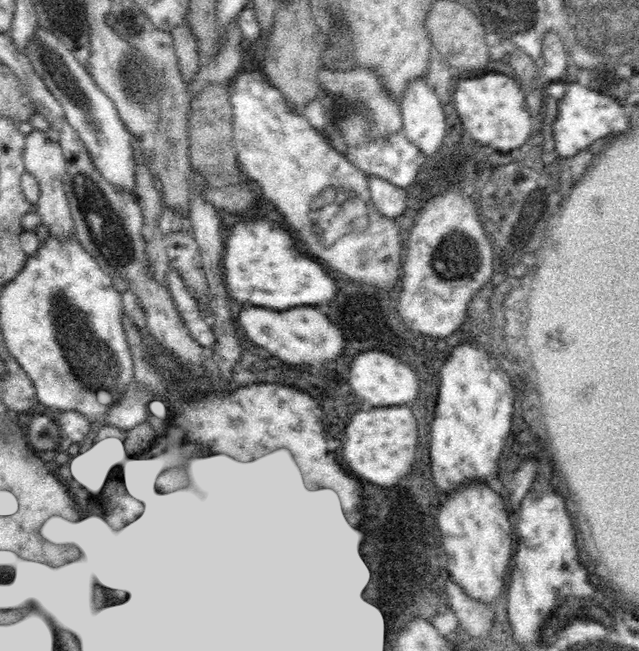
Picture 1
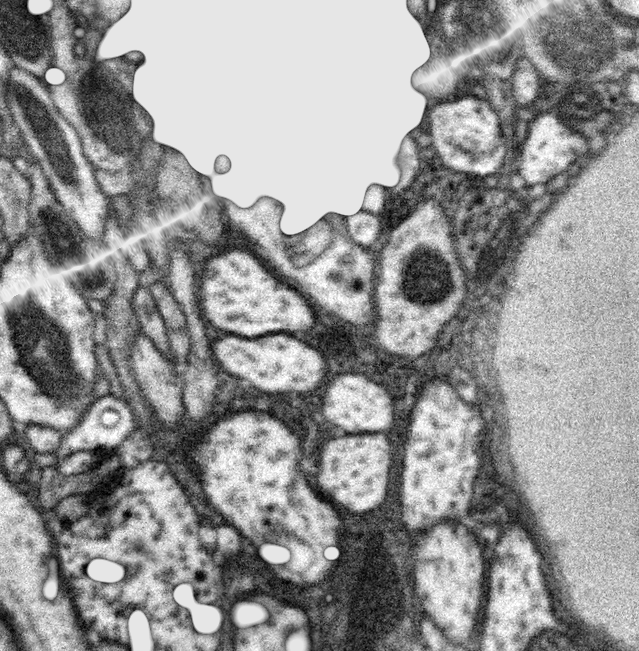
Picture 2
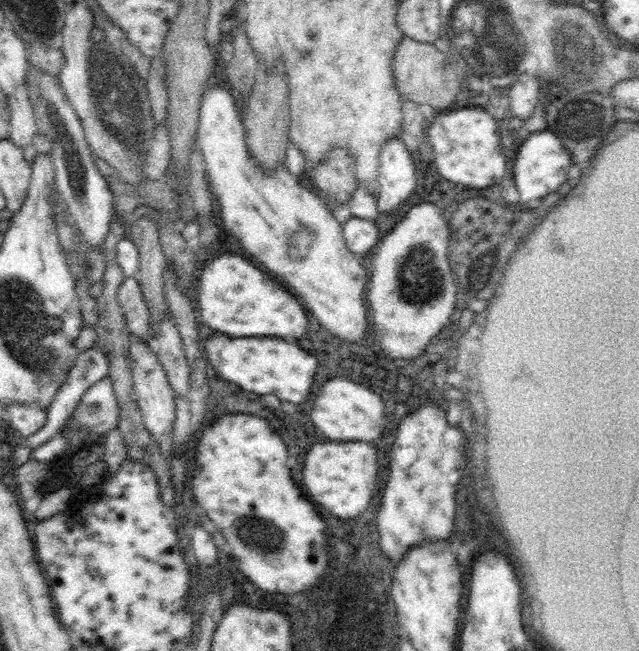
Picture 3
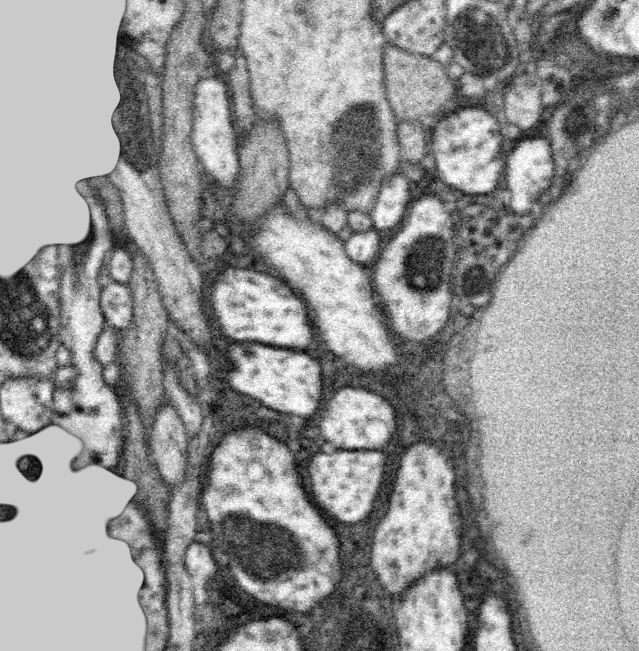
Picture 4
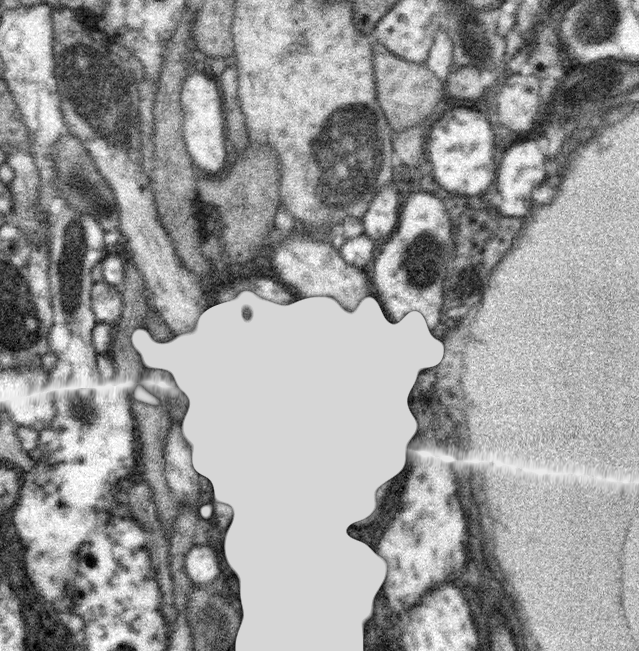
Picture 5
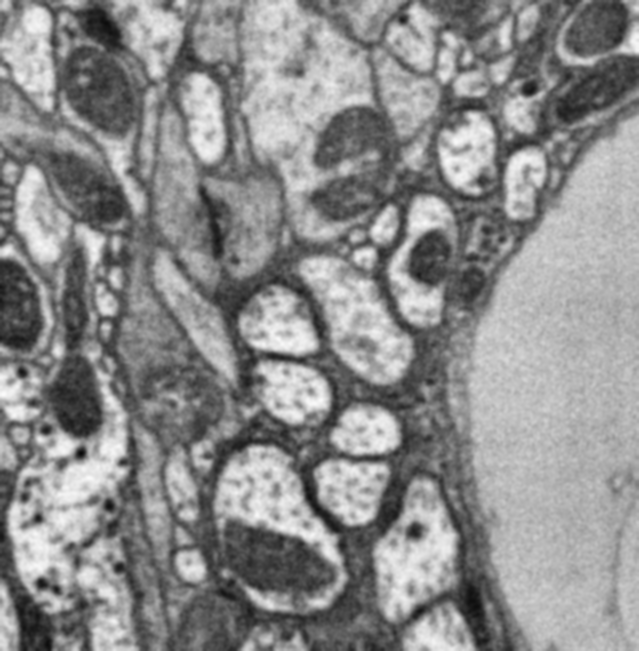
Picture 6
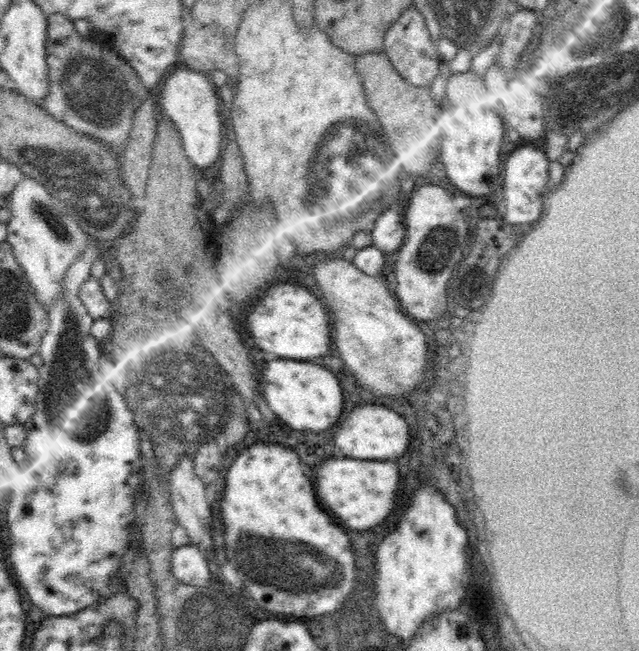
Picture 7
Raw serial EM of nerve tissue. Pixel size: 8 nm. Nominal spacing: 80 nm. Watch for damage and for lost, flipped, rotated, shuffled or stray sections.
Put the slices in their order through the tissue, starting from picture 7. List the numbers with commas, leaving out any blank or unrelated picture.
7, 6, 5, 4, 3, 2, 1

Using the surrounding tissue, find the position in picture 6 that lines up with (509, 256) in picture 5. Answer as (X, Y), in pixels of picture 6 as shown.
(515, 257)

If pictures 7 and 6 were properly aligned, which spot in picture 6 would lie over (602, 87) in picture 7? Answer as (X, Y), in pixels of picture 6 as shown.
(598, 90)

